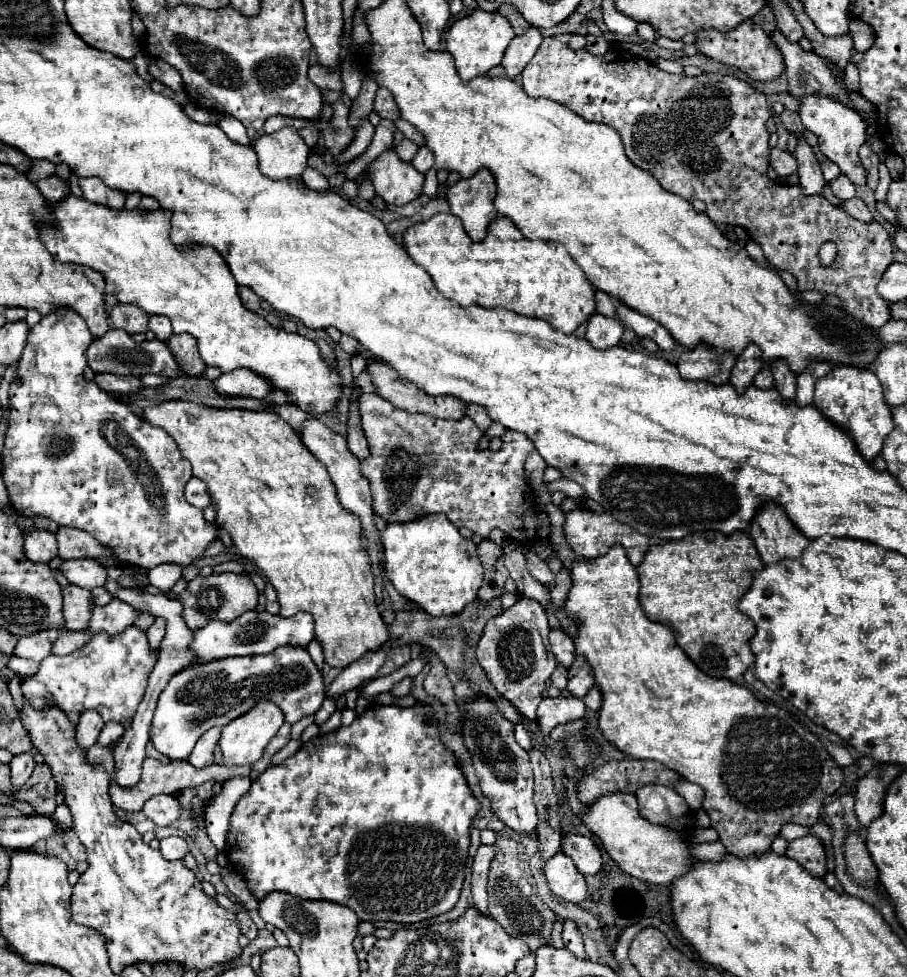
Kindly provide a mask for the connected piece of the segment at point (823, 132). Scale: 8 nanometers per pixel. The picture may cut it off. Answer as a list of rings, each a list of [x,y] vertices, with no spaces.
[[[812,93],[800,99],[800,107],[798,107],[800,119],[804,123],[804,127],[812,133],[818,135],[818,147],[820,151],[834,161],[840,171],[854,183],[854,185],[864,185],[866,177],[864,177],[864,167],[858,159],[858,149],[860,145],[866,141],[866,123],[862,119],[862,115],[850,107],[846,107],[844,103],[838,103],[838,99],[834,97],[826,97],[820,93]]]

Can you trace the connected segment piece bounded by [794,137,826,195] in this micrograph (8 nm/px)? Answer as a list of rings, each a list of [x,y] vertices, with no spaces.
[[[804,137],[798,139],[794,157],[798,161],[798,175],[800,175],[800,185],[804,187],[806,195],[814,195],[814,193],[822,193],[822,187],[826,185],[822,171],[820,171],[820,163],[812,151],[812,147],[806,143]]]

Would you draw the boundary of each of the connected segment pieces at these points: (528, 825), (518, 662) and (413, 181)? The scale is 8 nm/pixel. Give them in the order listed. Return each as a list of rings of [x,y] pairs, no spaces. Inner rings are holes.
[[[486,697],[472,699],[462,711],[464,717],[464,741],[472,753],[474,769],[480,779],[484,795],[490,797],[494,813],[514,831],[522,835],[536,835],[538,815],[532,803],[534,779],[528,759],[528,751],[522,749],[514,739],[514,725],[504,719]]]
[[[520,597],[518,603],[486,623],[476,649],[476,657],[498,693],[530,719],[536,717],[536,707],[546,691],[546,681],[556,669],[556,659],[548,651],[548,633],[550,627],[544,607],[536,599]]]
[[[393,150],[383,152],[368,168],[376,195],[388,205],[404,205],[422,193],[424,175],[414,169],[411,162],[404,162]]]

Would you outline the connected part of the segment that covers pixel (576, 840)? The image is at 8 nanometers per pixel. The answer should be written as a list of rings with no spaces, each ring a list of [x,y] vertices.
[[[566,833],[562,835],[562,851],[574,861],[576,869],[584,875],[594,875],[602,867],[600,849],[594,845],[590,837]]]

